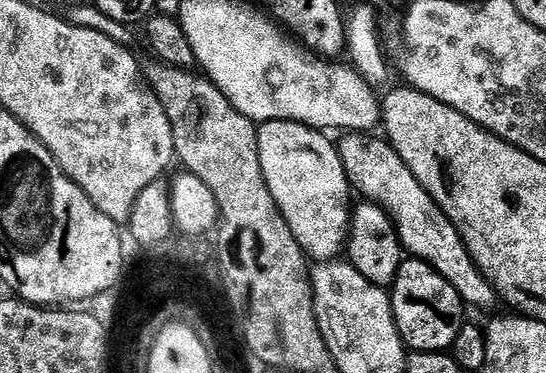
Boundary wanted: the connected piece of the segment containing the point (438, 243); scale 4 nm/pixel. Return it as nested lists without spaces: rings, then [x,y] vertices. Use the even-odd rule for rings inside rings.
[[[347,132],[337,142],[338,154],[344,163],[344,171],[355,194],[363,193],[365,200],[378,205],[388,214],[398,229],[402,248],[411,258],[427,261],[461,295],[463,302],[471,310],[490,309],[496,302],[494,288],[488,279],[478,270],[474,254],[468,252],[456,227],[440,211],[440,207],[424,191],[422,184],[412,175],[410,168],[400,159],[400,155],[381,136],[369,132]],[[474,308],[474,309],[473,309]]]

